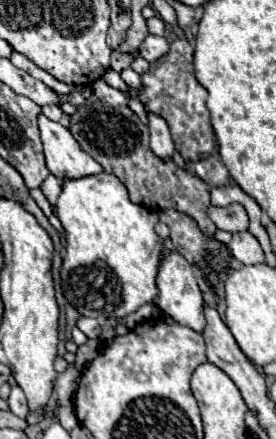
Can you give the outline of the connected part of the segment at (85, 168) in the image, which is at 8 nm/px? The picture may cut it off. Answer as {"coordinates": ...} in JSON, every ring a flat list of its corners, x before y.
{"coordinates":[[43,113,39,115,39,129,41,129,41,141,45,147,45,159,47,169,63,179,63,177,85,177,91,173,101,173,103,167,81,149,81,145,75,141,71,131,55,123]]}

